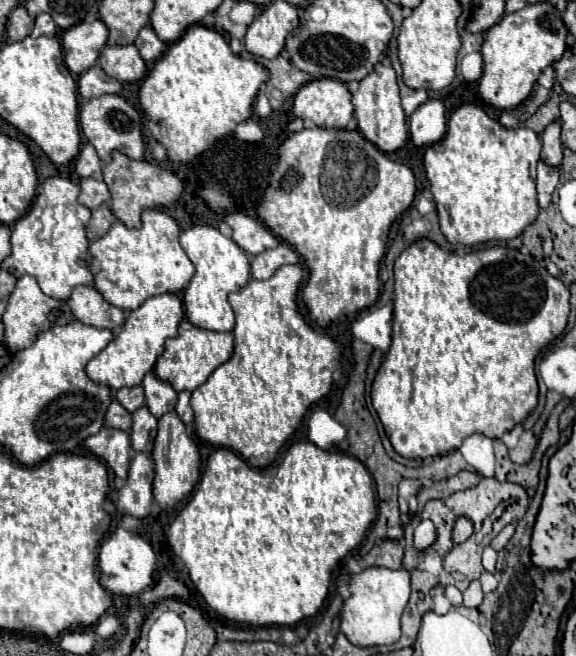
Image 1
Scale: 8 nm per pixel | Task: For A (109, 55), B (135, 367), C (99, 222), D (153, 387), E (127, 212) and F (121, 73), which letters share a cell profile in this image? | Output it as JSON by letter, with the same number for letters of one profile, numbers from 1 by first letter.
{"A":1,"B":2,"C":3,"D":4,"E":5,"F":1}

